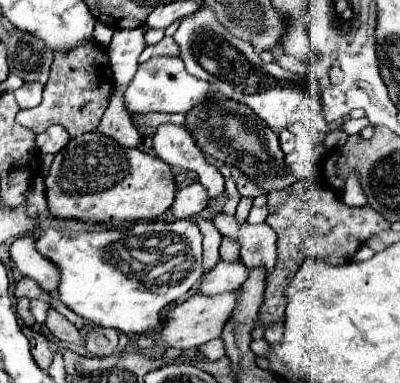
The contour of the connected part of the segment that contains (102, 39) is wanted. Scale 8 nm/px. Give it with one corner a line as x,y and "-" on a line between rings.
96,22
96,28
94,28
94,40
98,44
102,44
102,48
106,48
112,40
112,34
114,34
114,28
104,24
104,22

